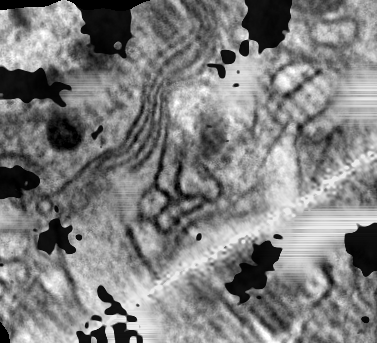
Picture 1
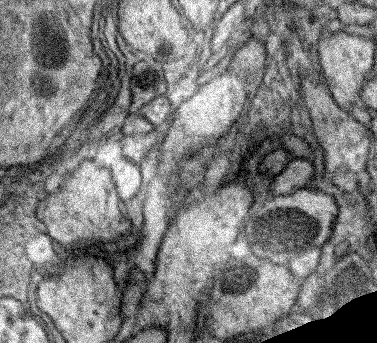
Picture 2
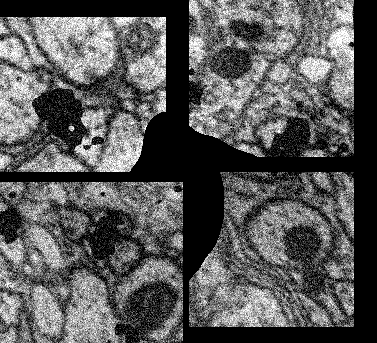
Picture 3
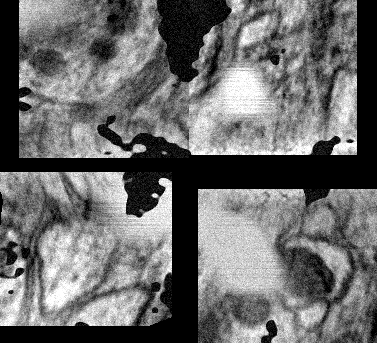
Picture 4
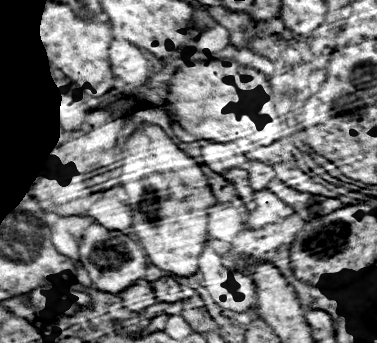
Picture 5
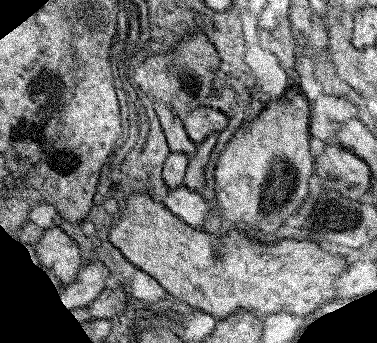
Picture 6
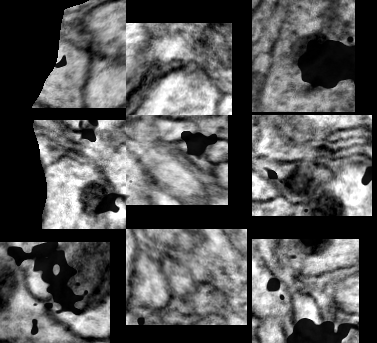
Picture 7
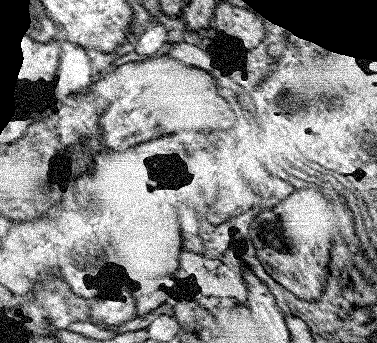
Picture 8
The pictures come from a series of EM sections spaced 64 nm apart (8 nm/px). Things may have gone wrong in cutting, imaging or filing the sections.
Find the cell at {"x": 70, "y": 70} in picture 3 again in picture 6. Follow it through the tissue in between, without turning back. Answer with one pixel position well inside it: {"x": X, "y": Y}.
{"x": 261, "y": 174}

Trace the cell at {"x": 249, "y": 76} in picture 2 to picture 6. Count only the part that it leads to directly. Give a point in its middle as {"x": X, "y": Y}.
{"x": 276, "y": 11}

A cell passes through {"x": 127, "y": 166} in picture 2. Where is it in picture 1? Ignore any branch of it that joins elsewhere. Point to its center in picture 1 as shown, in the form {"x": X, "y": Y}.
{"x": 145, "y": 234}

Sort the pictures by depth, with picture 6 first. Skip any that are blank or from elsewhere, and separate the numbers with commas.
6, 1, 8, 5, 3, 7, 4, 2

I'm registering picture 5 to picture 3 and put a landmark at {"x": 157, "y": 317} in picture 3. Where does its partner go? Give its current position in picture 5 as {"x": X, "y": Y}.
{"x": 98, "y": 243}

